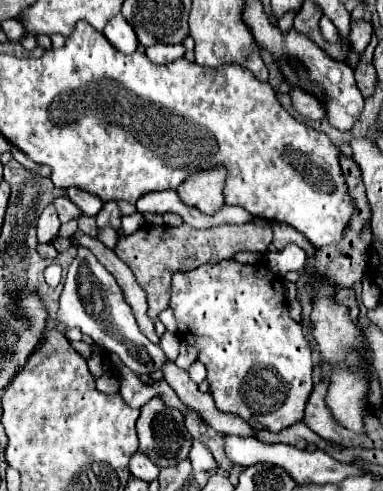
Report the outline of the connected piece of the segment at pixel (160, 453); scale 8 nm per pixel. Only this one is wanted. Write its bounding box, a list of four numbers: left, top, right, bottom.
[138,397,192,469]

